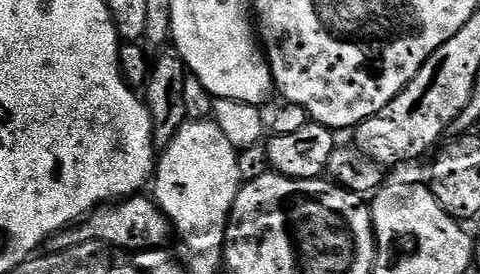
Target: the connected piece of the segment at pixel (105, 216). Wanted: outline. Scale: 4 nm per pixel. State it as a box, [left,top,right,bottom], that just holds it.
[47,197,171,253]

